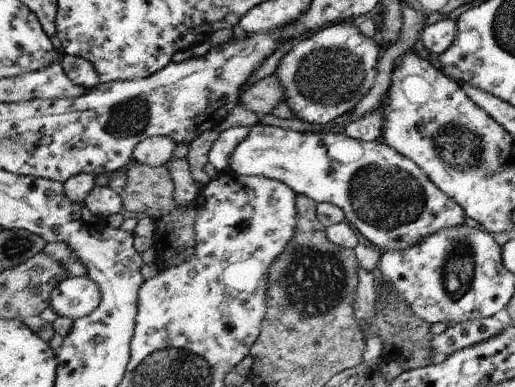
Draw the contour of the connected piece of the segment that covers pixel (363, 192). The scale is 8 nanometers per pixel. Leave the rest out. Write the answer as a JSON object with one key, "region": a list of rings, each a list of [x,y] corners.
{"region":[[[257,123],[229,156],[225,156],[225,168],[239,176],[253,175],[281,181],[296,195],[303,195],[315,204],[335,205],[341,209],[345,222],[353,225],[353,229],[380,252],[407,249],[439,229],[457,227],[468,221],[463,211],[437,189],[413,161],[381,141],[363,142],[343,133],[310,133],[288,126],[281,128]]]}

